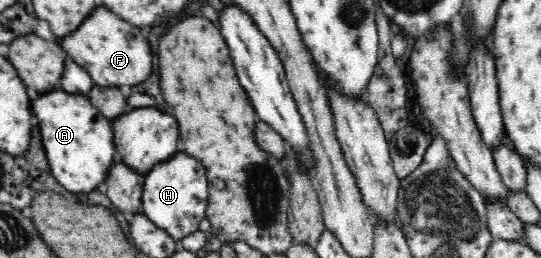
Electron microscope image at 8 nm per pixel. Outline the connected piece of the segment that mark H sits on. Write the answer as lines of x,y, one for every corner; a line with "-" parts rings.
175,154
175,158
153,166
153,170
145,176
143,186
142,214
157,228
167,232
180,242
188,234
198,230
197,226
204,219
209,194
207,178
203,174
203,166
195,158
185,154

